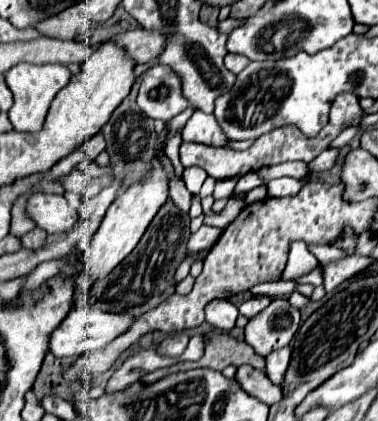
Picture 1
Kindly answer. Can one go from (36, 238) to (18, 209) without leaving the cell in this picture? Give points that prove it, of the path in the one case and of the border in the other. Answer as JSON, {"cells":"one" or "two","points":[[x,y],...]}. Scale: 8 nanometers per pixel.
{"cells":"two","points":[[20,238],[23,234],[26,234],[28,231],[32,231],[32,229],[35,228]]}

